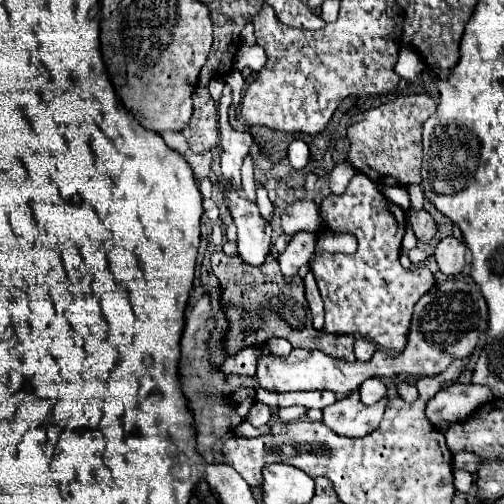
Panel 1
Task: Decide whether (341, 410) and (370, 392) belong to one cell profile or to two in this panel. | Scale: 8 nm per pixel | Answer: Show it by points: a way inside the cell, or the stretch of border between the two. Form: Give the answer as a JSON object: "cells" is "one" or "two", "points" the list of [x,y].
{"cells":"two","points":[[359,390],[361,400],[364,403],[366,403],[366,405],[369,406],[374,405],[374,403],[377,403],[378,401],[381,401],[386,396]]}

